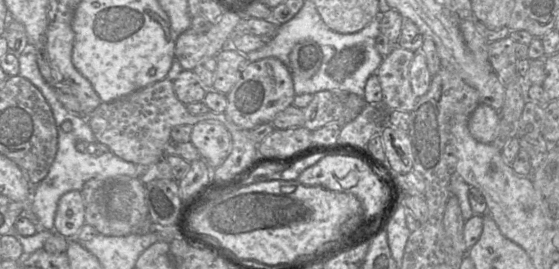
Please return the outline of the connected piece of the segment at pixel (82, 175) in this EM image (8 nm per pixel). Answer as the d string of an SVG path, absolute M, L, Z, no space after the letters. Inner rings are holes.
M22 52L22 54L18 58L19 58L19 66L20 66L20 71L18 75L28 79L33 85L35 85L42 92L43 96L45 97L46 101L50 105L51 110L53 112L53 116L56 122L56 127L58 132L58 149L55 159L49 169L47 176L38 185L34 186L31 196L31 209L33 213L36 215L41 228L51 231L54 230L54 221L55 221L55 214L58 206L58 201L65 193L72 190L81 191L84 183L93 178L103 179L103 180L114 180L116 178L121 178L121 177L138 178L138 169L136 164L121 159L111 151L108 151L101 155L91 155L84 152L78 152L75 148L75 145L78 142L88 142L88 143L93 143L95 145L96 143L99 143L101 145L104 144L100 143L94 136L88 124L87 117L83 116L82 114L74 114L68 111L60 103L60 101L57 99L55 95L54 89L46 83L42 74L40 73L35 54L32 52ZM65 121L71 122L73 126L71 132L67 133L63 131L62 124Z

